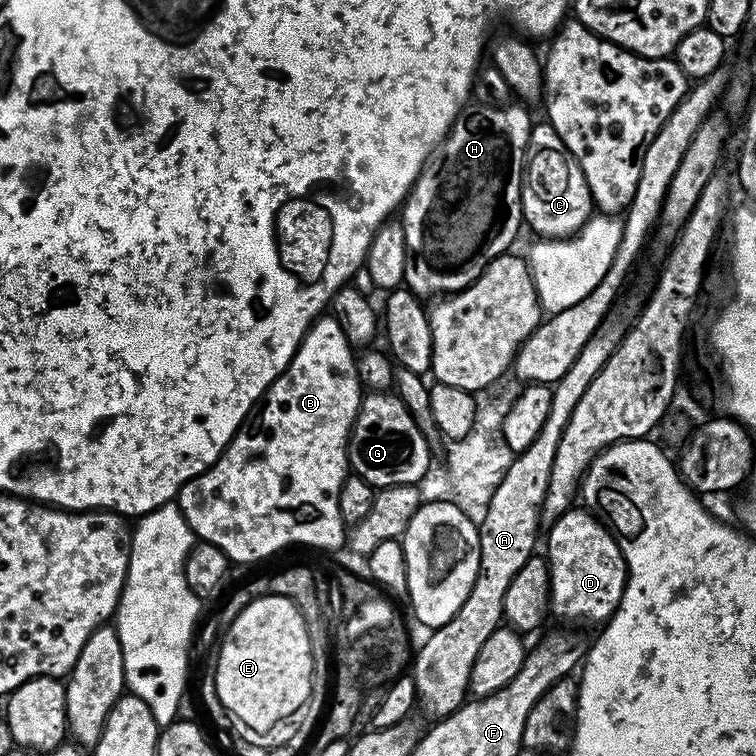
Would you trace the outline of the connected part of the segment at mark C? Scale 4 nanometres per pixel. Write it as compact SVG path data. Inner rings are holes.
M536 122L532 125L520 198L524 201L527 227L540 232L536 234L544 238L567 238L583 228L593 215L594 201L590 186L584 181L574 154L568 152L562 138L558 138L558 130L554 130L550 123Z

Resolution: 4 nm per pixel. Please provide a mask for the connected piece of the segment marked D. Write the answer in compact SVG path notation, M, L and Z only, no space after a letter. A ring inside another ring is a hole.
M580 506L569 507L557 520L551 521L550 527L552 529L548 532L546 559L548 573L552 575L550 585L551 615L553 617L556 615L560 620L577 620L580 624L586 623L587 620L592 624L598 623L597 625L607 622L615 614L622 598L624 586L628 582L628 569L618 551L617 541L611 535L604 536L605 529Z

